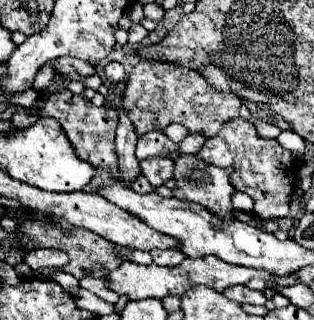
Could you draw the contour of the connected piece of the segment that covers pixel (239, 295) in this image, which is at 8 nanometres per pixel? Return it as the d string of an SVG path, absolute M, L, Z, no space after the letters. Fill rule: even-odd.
M235 286L235 288L227 288L225 292L223 292L229 300L235 300L235 302L239 302L239 304L265 304L267 302L267 298L265 298L265 294L263 292L259 292L259 290L249 290L247 286Z

